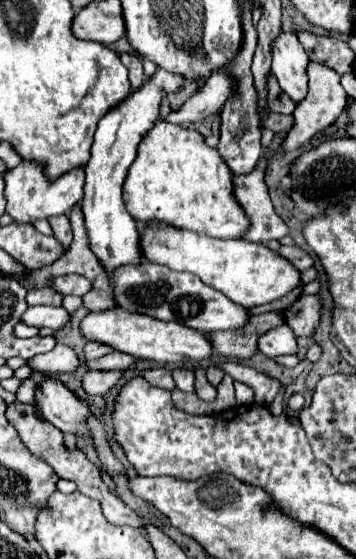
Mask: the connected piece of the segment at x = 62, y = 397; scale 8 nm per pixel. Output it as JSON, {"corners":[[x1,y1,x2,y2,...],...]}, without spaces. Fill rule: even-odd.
{"corners":[[48,380,48,382,40,384,40,386,36,386,36,406,38,406,38,410,44,414,44,418,46,418,50,424,54,424,60,432,64,432,64,434,74,434,74,436,76,436,76,448,82,450,82,452,88,456,88,460,100,470,102,480,104,480,104,484,108,486,110,494,116,496,116,484,114,484,112,476,106,472,104,464,102,464,100,458,98,458,98,452,96,452,96,446,94,446,94,436,92,436,90,426,88,426,88,420,90,420,90,416,92,416,90,408,88,408,86,404,82,404,82,402,80,402,62,382,58,382,58,380]]}

